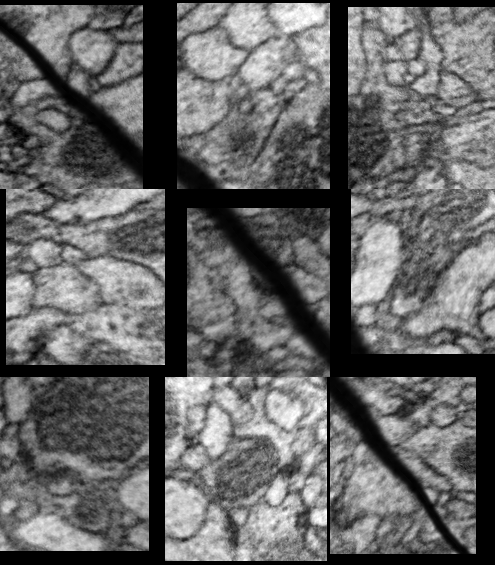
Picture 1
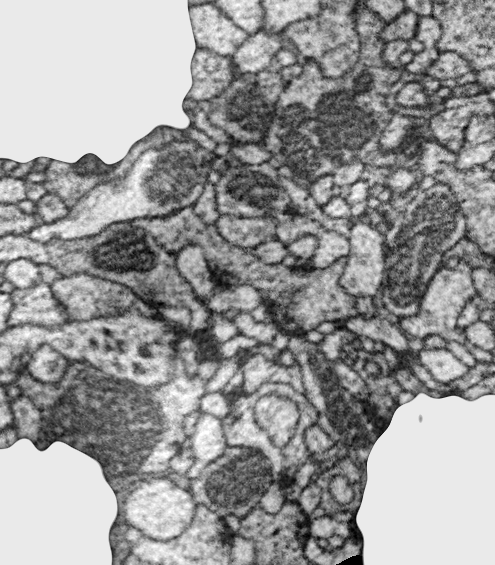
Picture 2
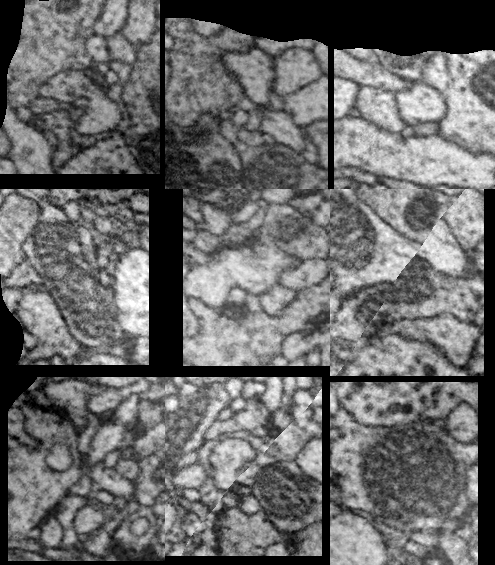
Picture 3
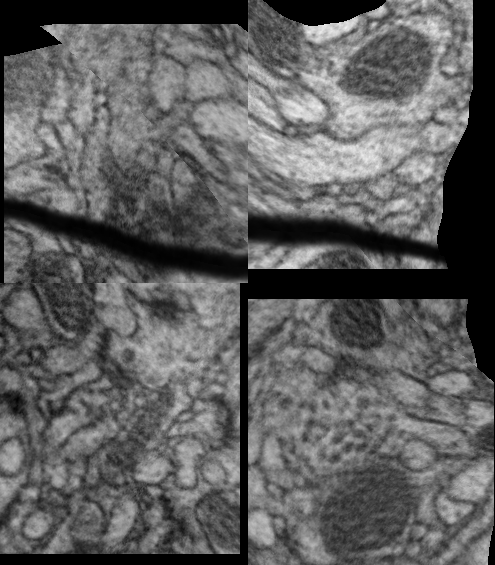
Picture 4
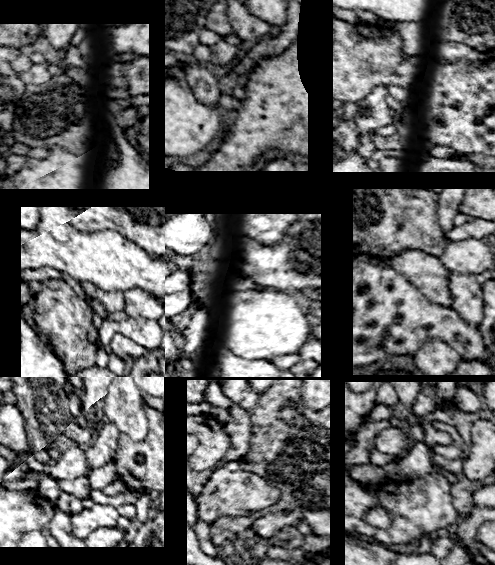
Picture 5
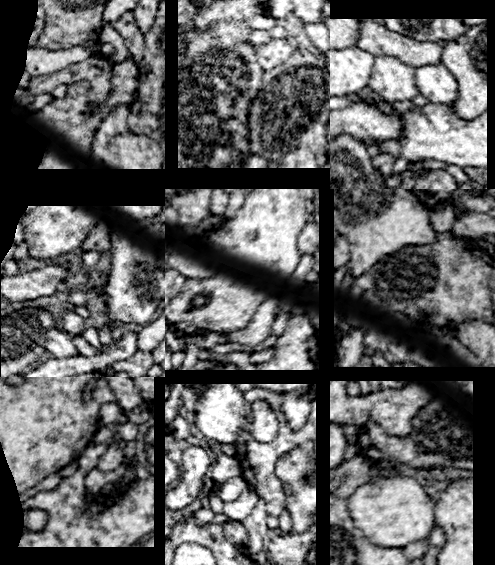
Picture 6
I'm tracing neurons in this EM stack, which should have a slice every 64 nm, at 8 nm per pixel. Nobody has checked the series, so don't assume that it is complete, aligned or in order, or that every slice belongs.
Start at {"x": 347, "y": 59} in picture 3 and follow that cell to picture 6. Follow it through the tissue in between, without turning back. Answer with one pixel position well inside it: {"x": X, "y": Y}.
{"x": 379, "y": 41}

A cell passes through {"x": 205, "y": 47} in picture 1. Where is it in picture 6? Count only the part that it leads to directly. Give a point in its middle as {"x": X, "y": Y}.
{"x": 330, "y": 72}

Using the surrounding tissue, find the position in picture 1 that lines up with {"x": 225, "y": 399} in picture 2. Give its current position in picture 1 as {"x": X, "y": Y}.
{"x": 234, "y": 393}

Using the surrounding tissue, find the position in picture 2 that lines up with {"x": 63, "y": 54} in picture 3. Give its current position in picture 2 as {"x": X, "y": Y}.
{"x": 461, "y": 40}

